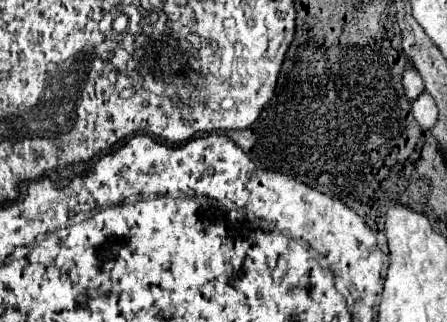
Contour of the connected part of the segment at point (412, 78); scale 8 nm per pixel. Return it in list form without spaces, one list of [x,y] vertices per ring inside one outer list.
[[[408,63],[408,69],[406,69],[402,81],[404,81],[404,89],[406,89],[406,95],[408,95],[410,101],[414,101],[424,91],[424,83],[422,83],[422,79],[416,73],[416,69],[414,69],[412,63]]]

